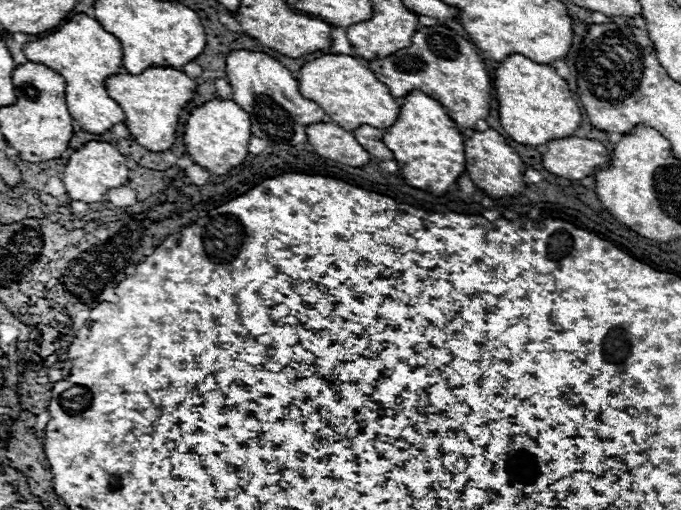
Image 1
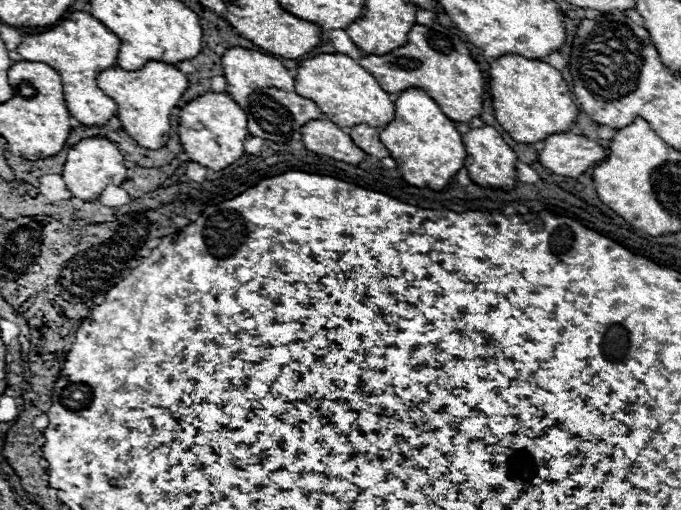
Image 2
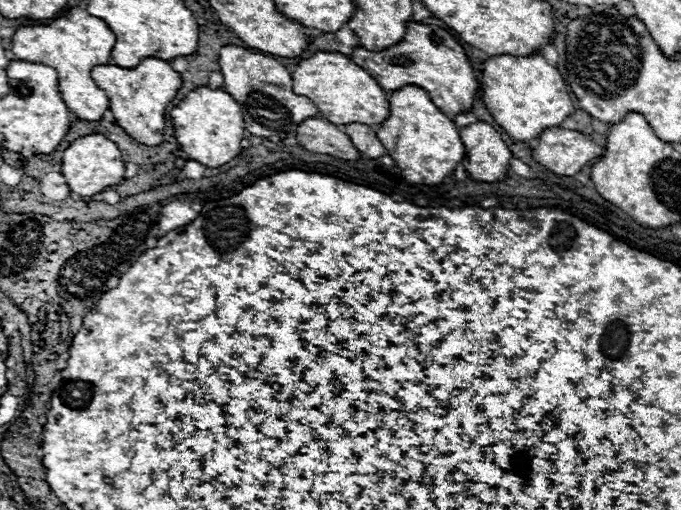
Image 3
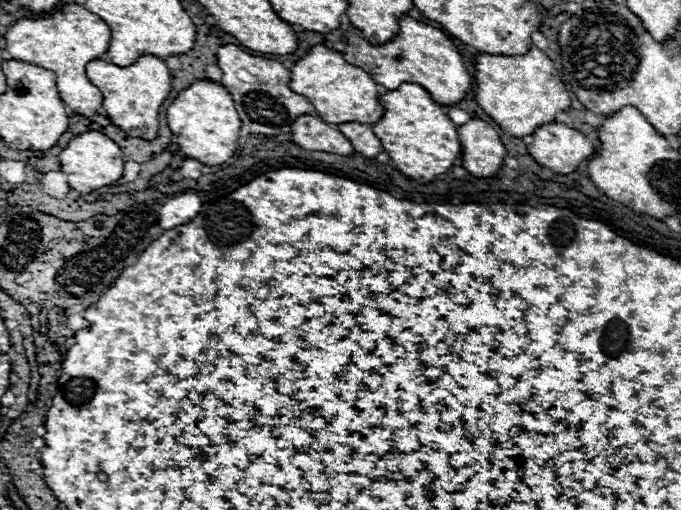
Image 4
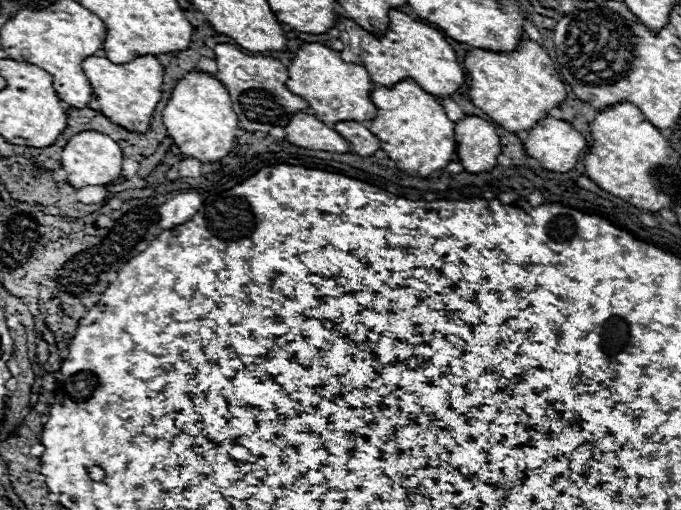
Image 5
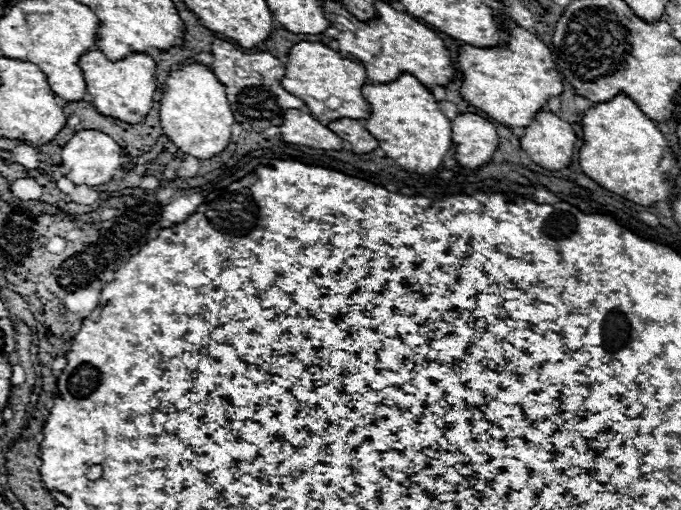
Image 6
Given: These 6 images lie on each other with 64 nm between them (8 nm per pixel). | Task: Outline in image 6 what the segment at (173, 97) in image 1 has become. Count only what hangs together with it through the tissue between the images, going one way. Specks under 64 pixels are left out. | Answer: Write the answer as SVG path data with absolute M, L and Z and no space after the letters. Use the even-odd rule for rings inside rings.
M92 50L80 58L80 68L98 112L114 116L116 120L126 120L128 124L140 124L146 118L156 92L156 62L148 54L130 54L124 60L110 62L100 50Z

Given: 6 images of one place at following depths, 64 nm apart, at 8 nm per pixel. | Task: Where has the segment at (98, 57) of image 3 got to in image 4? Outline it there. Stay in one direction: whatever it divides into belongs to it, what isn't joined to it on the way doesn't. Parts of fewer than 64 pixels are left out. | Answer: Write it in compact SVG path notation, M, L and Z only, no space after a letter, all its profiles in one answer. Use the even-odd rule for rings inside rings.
M64 4L54 14L46 14L42 18L20 18L6 32L6 50L12 60L22 60L30 64L38 64L56 74L56 86L60 98L72 112L82 112L82 116L94 116L102 108L100 90L88 80L86 64L92 60L100 60L110 46L112 32L104 20L88 12L78 4Z

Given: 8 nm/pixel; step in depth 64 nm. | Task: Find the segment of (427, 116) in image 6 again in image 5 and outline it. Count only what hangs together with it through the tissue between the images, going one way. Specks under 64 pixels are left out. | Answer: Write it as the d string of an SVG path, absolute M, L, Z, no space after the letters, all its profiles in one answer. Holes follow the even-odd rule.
M402 80L394 88L376 88L372 102L378 106L378 116L370 122L370 132L378 136L382 150L398 162L400 170L410 176L428 178L432 172L442 170L454 156L454 122L448 120L442 104L424 92L414 80Z

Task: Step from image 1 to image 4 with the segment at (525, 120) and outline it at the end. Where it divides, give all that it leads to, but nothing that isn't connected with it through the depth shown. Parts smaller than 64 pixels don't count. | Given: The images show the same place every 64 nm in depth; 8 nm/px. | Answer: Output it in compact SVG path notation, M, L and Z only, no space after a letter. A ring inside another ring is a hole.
M532 46L522 56L480 54L476 58L476 102L484 112L514 138L530 136L538 126L556 122L556 114L570 108L570 96L554 62Z

